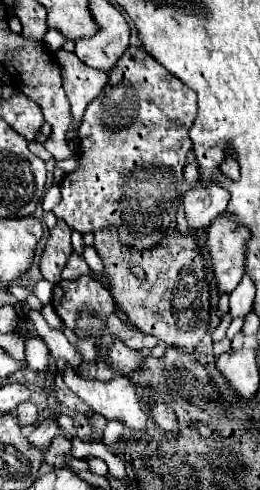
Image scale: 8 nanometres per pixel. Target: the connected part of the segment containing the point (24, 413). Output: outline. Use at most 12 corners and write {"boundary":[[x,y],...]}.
{"boundary":[[34,403],[18,405],[16,417],[22,425],[38,425],[40,413]]}

